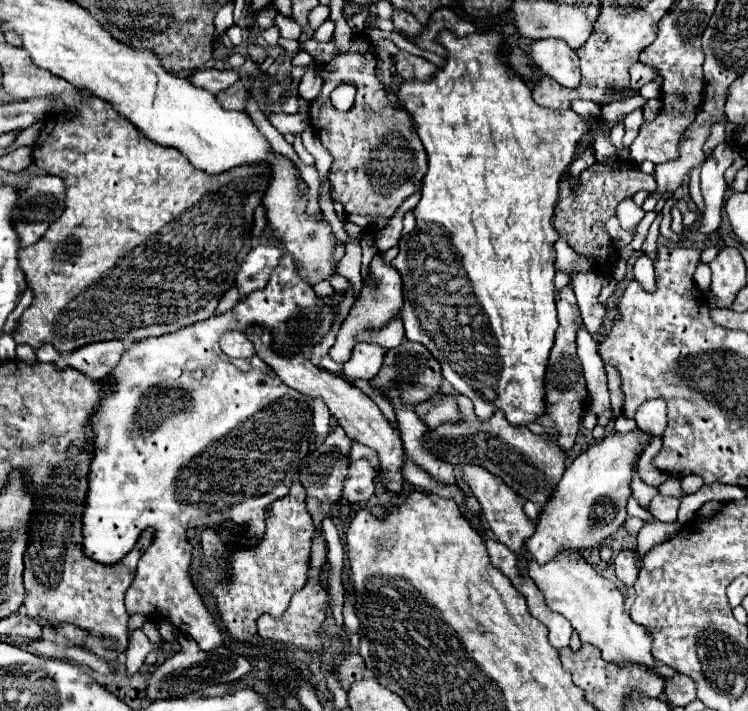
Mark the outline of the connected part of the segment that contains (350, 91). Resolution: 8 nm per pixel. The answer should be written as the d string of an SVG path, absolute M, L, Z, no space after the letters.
M346 81L338 85L338 89L332 93L332 105L340 111L348 111L354 103L354 95L356 95L356 87Z

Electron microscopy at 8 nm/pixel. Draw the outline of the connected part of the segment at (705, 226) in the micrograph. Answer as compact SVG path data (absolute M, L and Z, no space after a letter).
M720 143L712 149L712 153L702 163L702 175L700 175L700 189L702 197L706 201L704 217L700 231L706 235L712 235L720 229L720 213L724 203L724 171L732 165L732 147L728 143Z

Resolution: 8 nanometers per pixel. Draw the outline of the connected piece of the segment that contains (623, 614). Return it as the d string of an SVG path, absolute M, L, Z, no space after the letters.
M564 553L542 567L532 561L528 569L530 579L544 593L546 605L552 611L564 615L572 623L572 629L578 631L580 639L584 643L596 645L608 663L640 665L656 671L656 659L652 657L652 635L634 623L628 611L624 611L624 597L616 585L598 575L580 555Z

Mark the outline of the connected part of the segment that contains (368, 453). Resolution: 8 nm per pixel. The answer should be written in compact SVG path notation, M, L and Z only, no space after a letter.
M352 443L352 449L350 449L350 459L356 461L356 459L368 459L374 467L374 471L380 475L380 461L378 461L378 455L370 449L370 447L364 447L362 443Z

